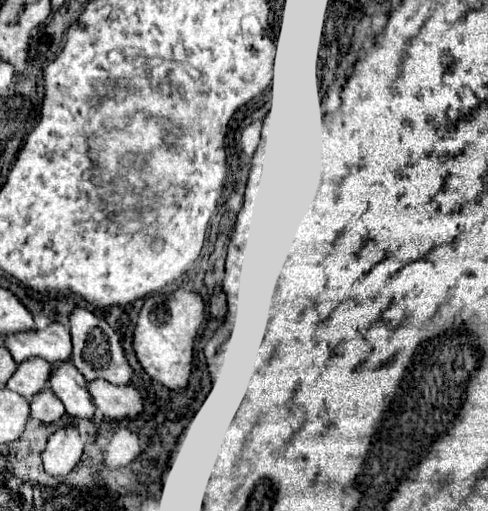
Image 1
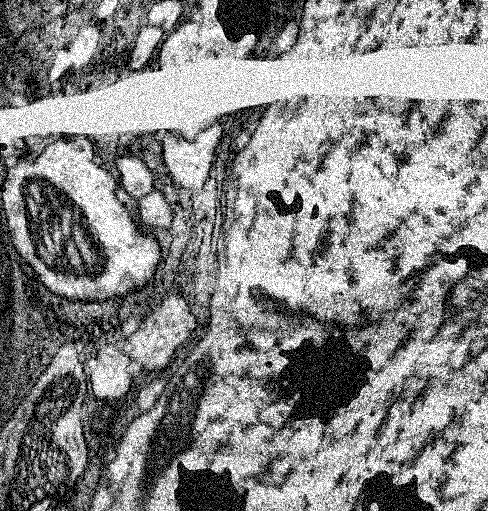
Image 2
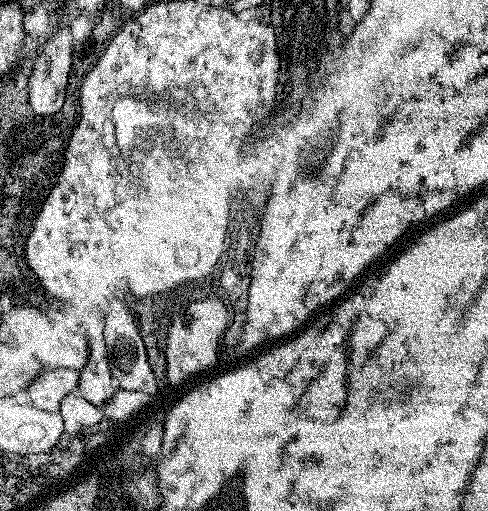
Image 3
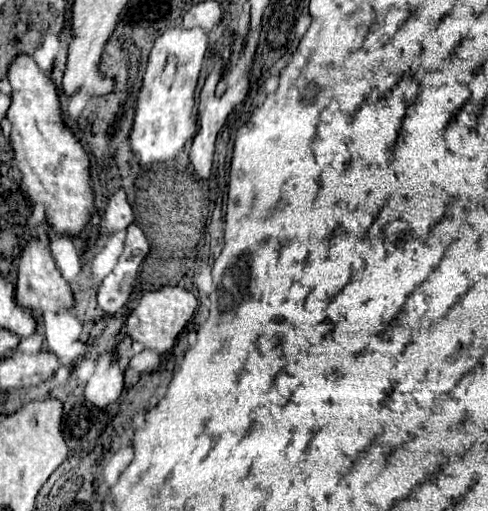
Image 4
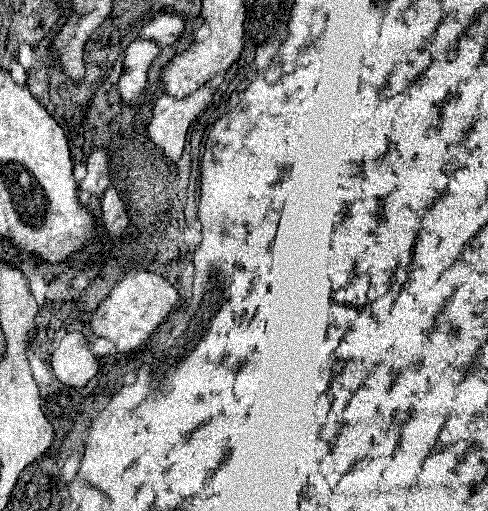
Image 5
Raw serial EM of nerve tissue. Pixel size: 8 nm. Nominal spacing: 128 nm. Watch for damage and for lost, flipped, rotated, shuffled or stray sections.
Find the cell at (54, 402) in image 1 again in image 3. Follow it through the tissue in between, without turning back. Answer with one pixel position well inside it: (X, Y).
(77, 414)

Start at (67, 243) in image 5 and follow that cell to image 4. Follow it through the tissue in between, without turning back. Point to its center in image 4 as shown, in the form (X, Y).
(54, 164)

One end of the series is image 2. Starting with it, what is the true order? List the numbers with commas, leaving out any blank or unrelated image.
2, 5, 4, 3, 1

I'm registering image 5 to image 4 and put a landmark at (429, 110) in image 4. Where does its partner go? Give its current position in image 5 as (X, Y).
(448, 122)

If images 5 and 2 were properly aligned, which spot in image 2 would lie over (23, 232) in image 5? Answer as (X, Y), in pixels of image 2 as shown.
(53, 253)

